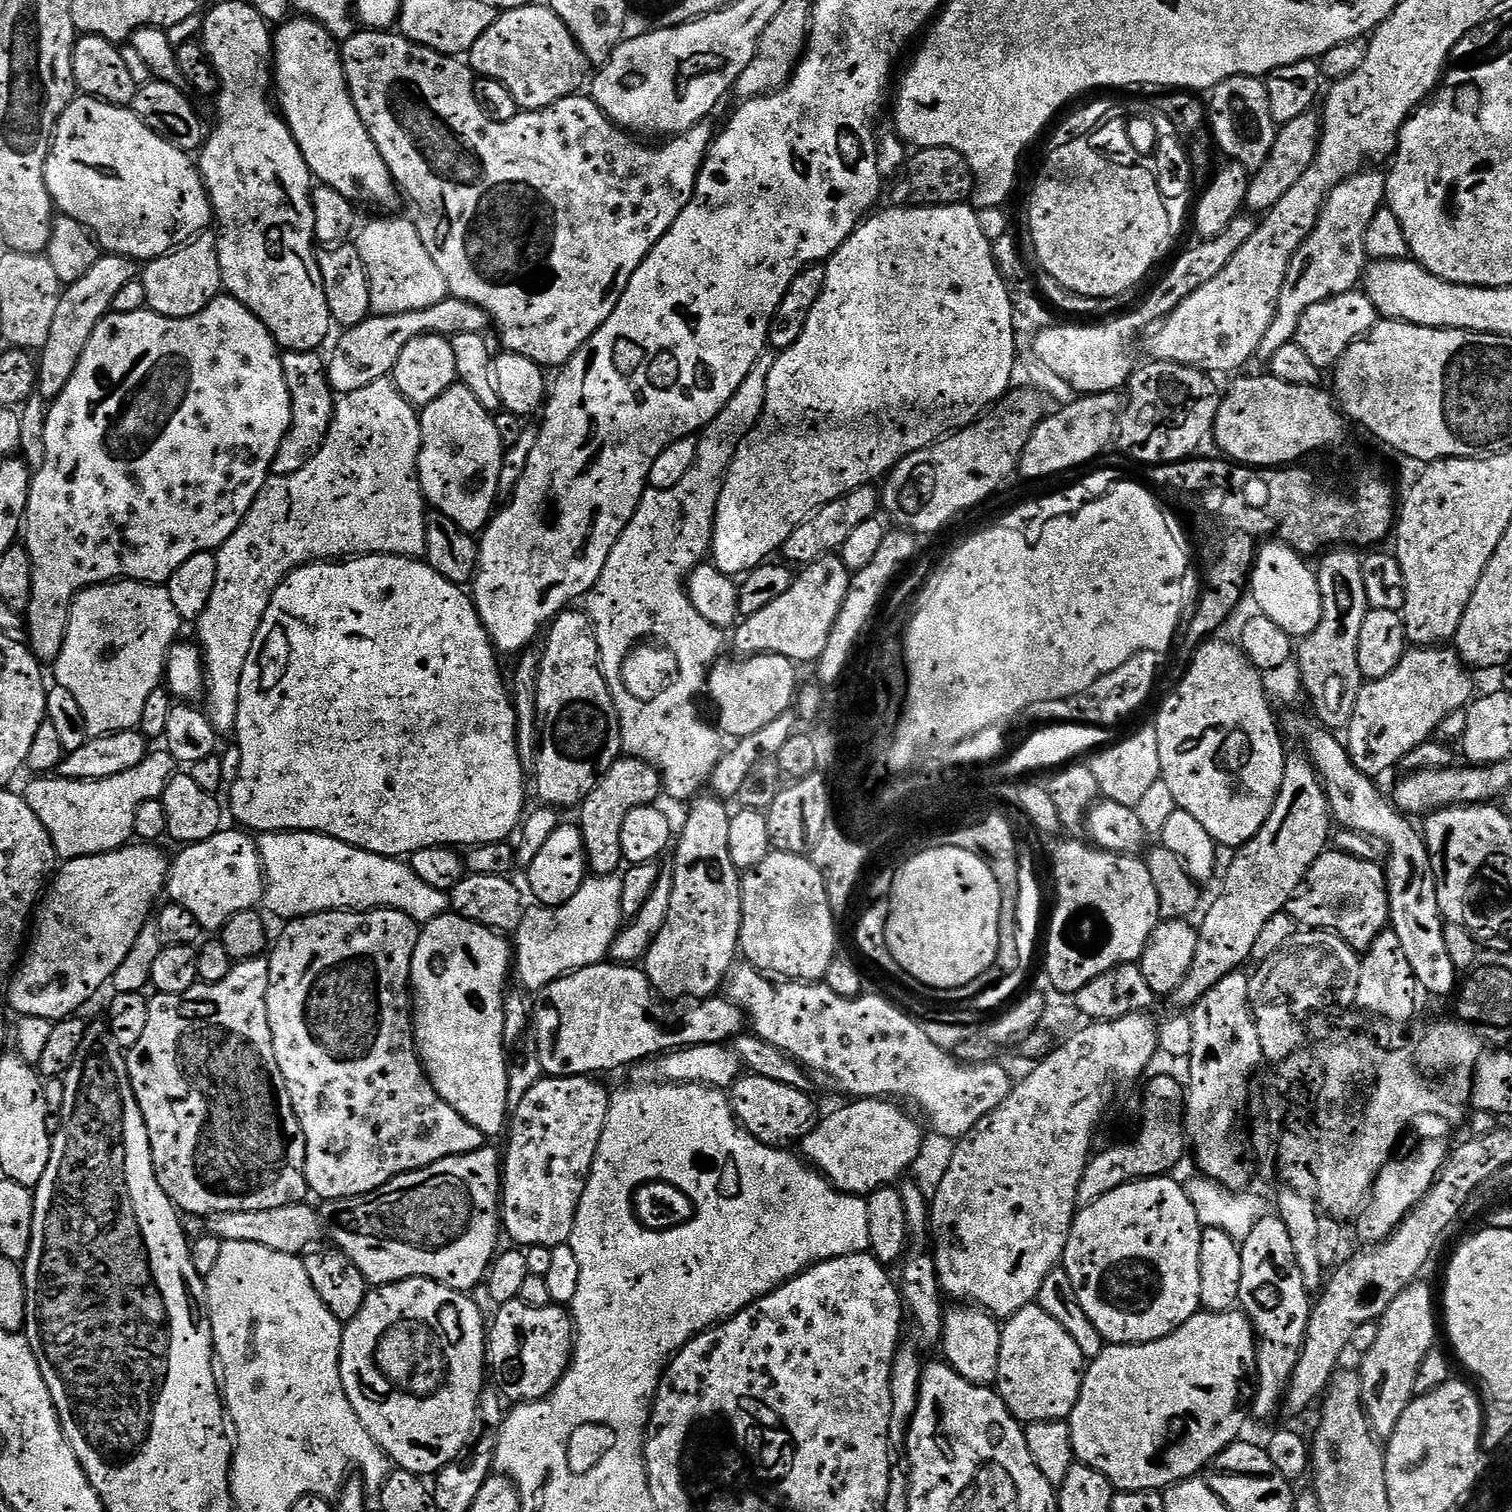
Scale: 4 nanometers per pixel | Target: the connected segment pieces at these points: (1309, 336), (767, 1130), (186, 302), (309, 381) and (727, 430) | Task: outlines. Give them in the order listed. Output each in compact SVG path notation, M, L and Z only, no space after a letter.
M1353 290L1310 306L1310 310L1302 314L1302 322L1298 322L1294 342L1302 346L1302 351L1314 361L1314 366L1328 370L1340 361L1355 340L1363 340L1377 323L1378 313L1374 302L1370 302L1363 290Z
M744 1074L732 1085L730 1099L736 1119L744 1128L763 1144L775 1145L784 1142L780 1140L803 1141L816 1129L816 1104L806 1093L804 1088L786 1086L782 1082L774 1082L774 1078Z
M205 230L192 237L188 243L173 248L165 256L149 260L143 265L146 305L151 311L175 320L190 318L206 310L206 306L210 306L210 302L221 295L222 270L218 262L216 236L210 233L211 231Z
M285 351L280 357L282 374L286 378L286 390L290 390L290 430L286 430L286 438L282 438L278 454L274 454L272 476L298 474L298 470L302 470L302 466L306 466L306 462L310 462L312 455L324 445L324 439L332 425L337 397L328 381L325 357L320 355L319 351Z
M764 351L758 362L754 362L750 374L746 374L746 382L738 386L734 398L730 398L724 409L699 433L696 461L686 478L670 490L648 488L640 497L634 518L630 518L618 542L614 542L614 550L610 550L610 558L606 558L606 566L602 566L598 582L586 597L586 611L592 619L600 651L600 669L614 698L616 713L620 716L623 751L654 766L660 775L663 795L672 800L691 801L703 789L700 787L711 781L712 771L722 755L721 733L713 725L712 729L706 721L700 720L696 695L705 691L710 669L721 659L720 647L724 644L725 633L706 622L706 618L694 610L686 591L686 581L692 569L709 555L724 475L728 473L737 444L762 414L766 402L766 378L772 369L773 359L771 351Z

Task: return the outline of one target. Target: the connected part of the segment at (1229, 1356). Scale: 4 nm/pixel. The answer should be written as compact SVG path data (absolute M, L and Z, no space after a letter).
M1243 1311L1195 1312L1178 1330L1166 1338L1149 1344L1108 1344L1087 1365L1084 1373L1084 1385L1080 1391L1080 1400L1074 1406L1070 1417L1072 1425L1072 1448L1076 1451L1076 1460L1088 1464L1107 1476L1113 1489L1122 1492L1147 1492L1149 1490L1167 1490L1182 1480L1191 1480L1203 1473L1216 1456L1241 1439L1240 1431L1244 1428L1244 1412L1240 1409L1240 1399L1244 1396L1244 1379L1258 1368L1258 1333L1251 1320Z

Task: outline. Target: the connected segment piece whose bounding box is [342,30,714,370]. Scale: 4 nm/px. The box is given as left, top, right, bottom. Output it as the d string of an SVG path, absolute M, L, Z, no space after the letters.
M392 30L357 31L355 36L343 41L342 59L344 77L348 80L348 92L352 95L354 106L370 138L374 138L374 146L378 146L378 154L382 154L399 191L401 188L412 199L416 207L414 223L422 238L422 246L426 246L430 258L434 258L438 270L442 270L449 293L457 300L474 302L474 306L487 314L494 332L496 328L500 335L499 347L503 351L522 354L522 358L530 358L545 370L556 370L567 364L569 358L592 337L594 330L598 330L598 326L614 314L614 306L618 306L634 270L638 270L652 247L664 237L678 214L682 214L684 207L691 202L700 168L714 139L714 128L712 132L710 123L701 122L661 143L664 144L661 148L647 148L636 141L639 139L635 135L612 121L588 94L564 96L537 112L522 110L510 118L510 122L499 124L478 106L478 98L474 94L474 73L463 59L438 54Z

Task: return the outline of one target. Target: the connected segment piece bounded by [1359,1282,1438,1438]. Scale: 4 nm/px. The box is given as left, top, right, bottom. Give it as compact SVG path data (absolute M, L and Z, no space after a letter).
M1417 1282L1402 1290L1390 1310L1381 1316L1378 1323L1378 1342L1369 1352L1363 1353L1364 1366L1359 1369L1360 1384L1364 1394L1364 1408L1368 1411L1373 1431L1379 1437L1394 1434L1398 1420L1417 1395L1418 1368L1428 1352L1433 1351L1436 1340L1436 1320L1438 1324L1438 1300L1432 1297L1432 1288Z

